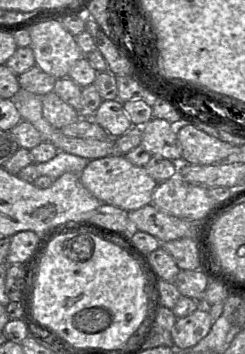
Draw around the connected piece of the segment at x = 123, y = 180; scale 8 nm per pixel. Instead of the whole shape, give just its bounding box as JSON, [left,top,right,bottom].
[79,155,158,212]

